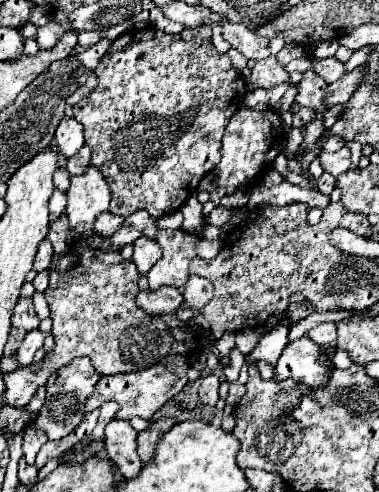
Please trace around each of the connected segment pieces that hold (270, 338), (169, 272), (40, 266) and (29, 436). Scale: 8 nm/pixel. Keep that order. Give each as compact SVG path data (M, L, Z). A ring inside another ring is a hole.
M280 323L276 325L272 331L268 331L258 347L250 353L250 361L266 361L270 365L276 363L276 359L280 357L282 349L288 345L288 333L290 333L290 325L288 323Z
M162 229L156 233L156 243L162 247L162 259L148 271L150 289L158 287L184 287L188 281L188 265L196 257L196 243L200 235L182 229Z
M44 239L38 247L38 253L36 253L36 259L34 259L34 269L36 271L44 271L48 265L50 265L50 259L54 255L54 249L52 249L52 243L48 239Z
M30 423L30 425L26 427L22 449L24 449L24 457L26 457L26 463L28 463L28 465L32 465L32 463L34 463L36 453L40 451L40 447L42 447L46 441L48 441L46 431L36 429L36 425L34 425L34 423Z

